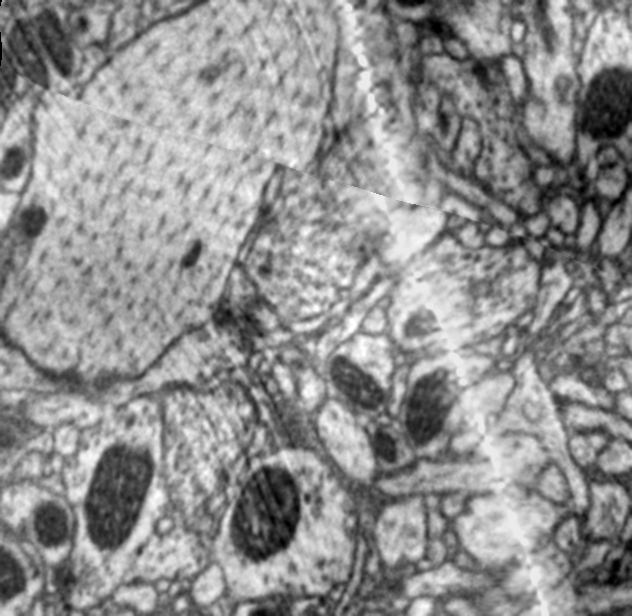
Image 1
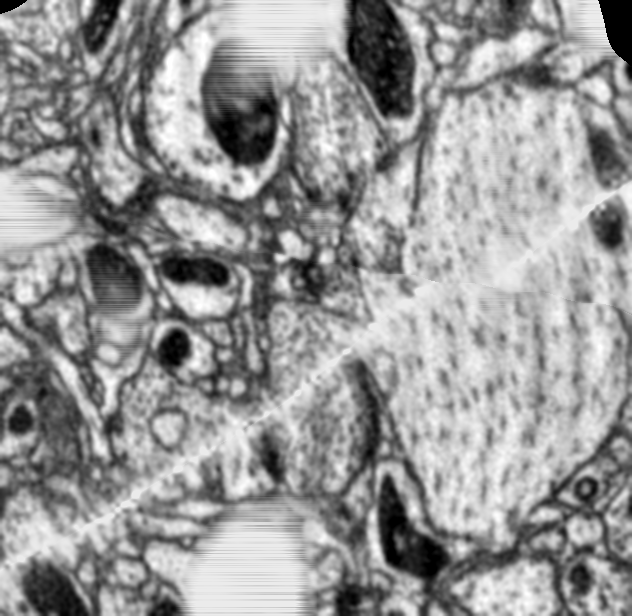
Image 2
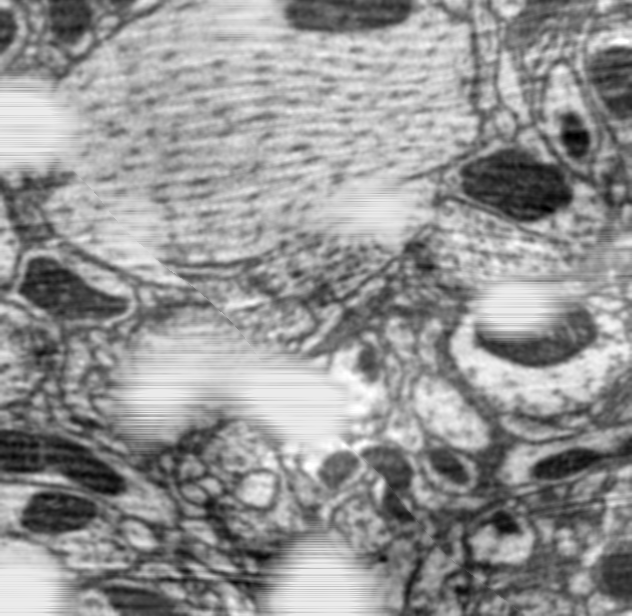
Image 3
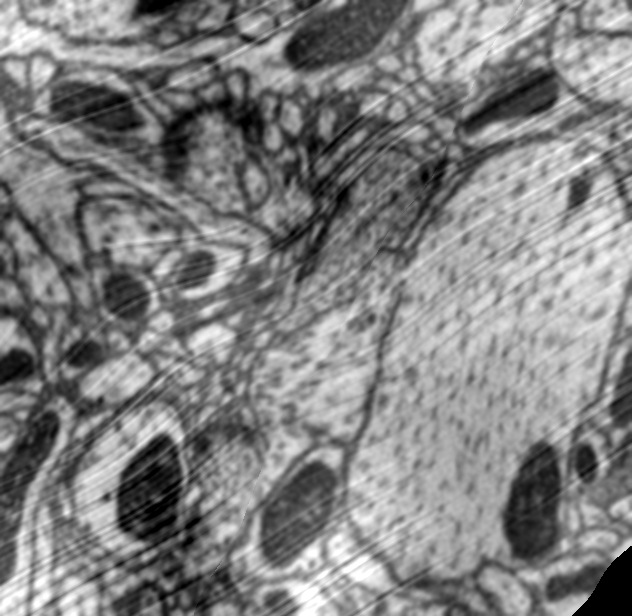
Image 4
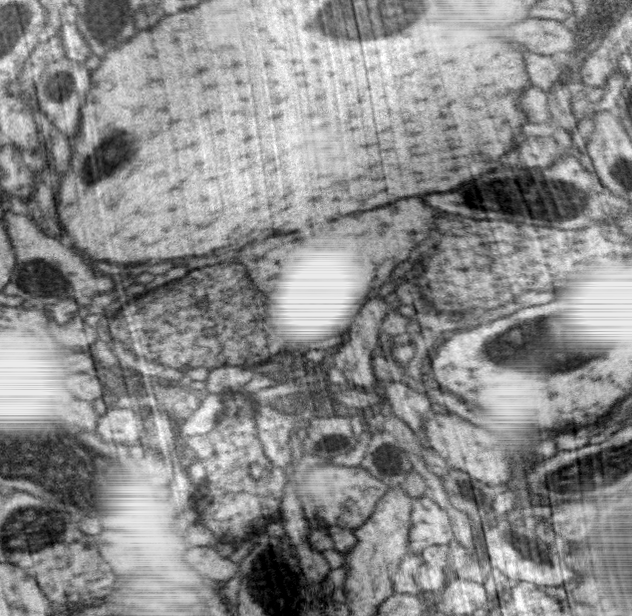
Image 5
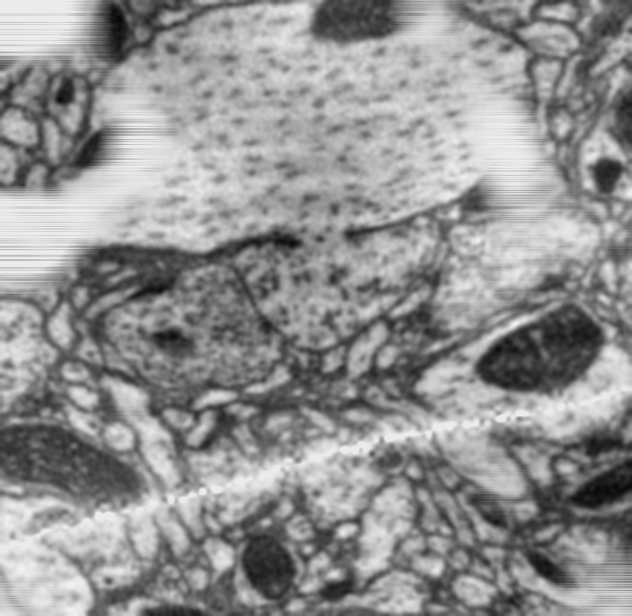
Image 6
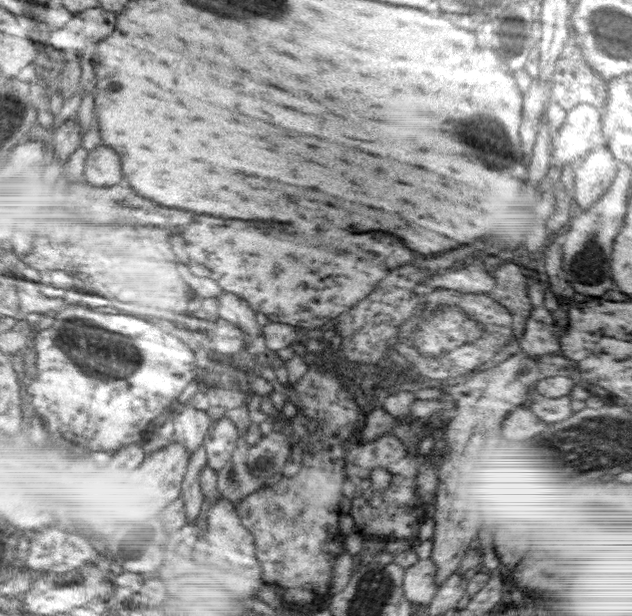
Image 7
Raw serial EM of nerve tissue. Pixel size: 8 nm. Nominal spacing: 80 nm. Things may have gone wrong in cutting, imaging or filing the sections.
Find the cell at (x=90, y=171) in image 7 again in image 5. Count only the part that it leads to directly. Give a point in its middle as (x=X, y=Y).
(x=537, y=154)

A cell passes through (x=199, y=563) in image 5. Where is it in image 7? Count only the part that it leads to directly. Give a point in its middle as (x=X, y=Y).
(x=418, y=584)

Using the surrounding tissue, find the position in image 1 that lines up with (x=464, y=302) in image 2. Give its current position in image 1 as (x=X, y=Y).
(x=147, y=210)

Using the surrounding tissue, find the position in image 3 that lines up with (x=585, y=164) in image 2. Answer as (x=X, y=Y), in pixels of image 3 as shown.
(x=371, y=33)

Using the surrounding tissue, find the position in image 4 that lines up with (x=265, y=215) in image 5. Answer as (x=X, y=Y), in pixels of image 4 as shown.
(x=428, y=291)

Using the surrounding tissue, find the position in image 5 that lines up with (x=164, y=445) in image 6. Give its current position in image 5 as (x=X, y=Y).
(x=167, y=433)

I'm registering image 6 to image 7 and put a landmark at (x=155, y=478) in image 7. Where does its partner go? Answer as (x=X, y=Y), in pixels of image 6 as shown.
(x=484, y=464)

